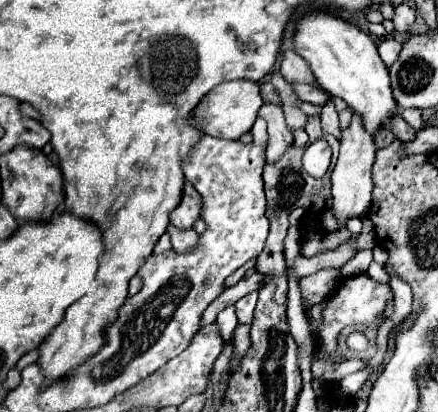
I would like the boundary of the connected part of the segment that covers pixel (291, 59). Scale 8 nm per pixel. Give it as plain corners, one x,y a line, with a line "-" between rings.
285,51
283,53
283,61
281,61
281,75
289,81
289,83
315,83
315,77
311,75
311,69
307,67
307,63
295,53
295,51

